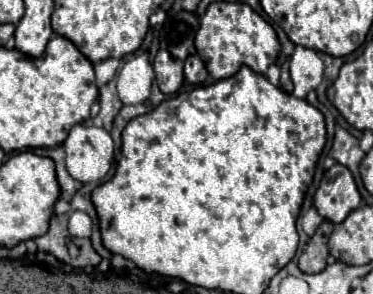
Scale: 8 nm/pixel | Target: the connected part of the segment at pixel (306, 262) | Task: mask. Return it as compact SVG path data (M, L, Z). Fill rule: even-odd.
M325 220L317 232L309 238L309 244L305 248L305 252L299 256L299 270L301 272L321 272L327 266L327 238L331 232L331 224Z

